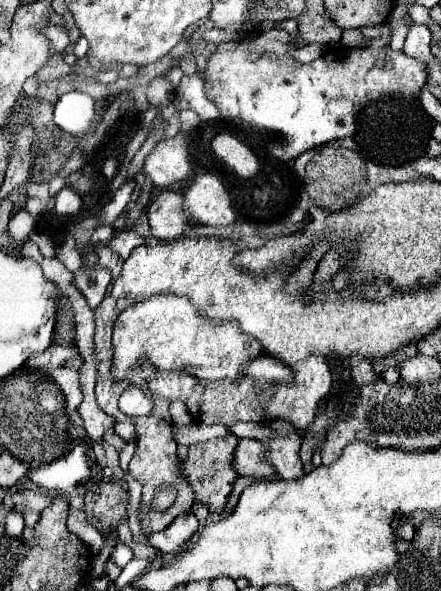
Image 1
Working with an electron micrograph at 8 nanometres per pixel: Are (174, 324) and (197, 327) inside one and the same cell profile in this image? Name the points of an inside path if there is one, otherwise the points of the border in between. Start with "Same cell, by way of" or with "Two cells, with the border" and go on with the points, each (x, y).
Same cell, by way of (186, 328)

